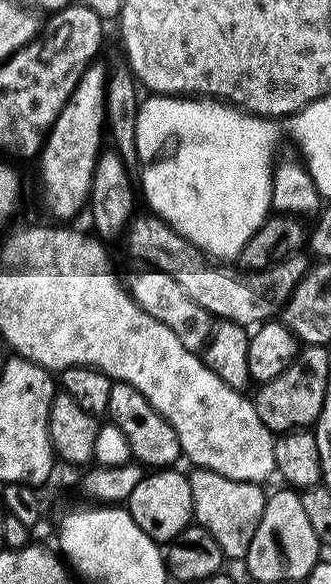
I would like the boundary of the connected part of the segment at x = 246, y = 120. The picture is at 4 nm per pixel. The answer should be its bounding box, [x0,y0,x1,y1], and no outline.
[136,94,278,258]

